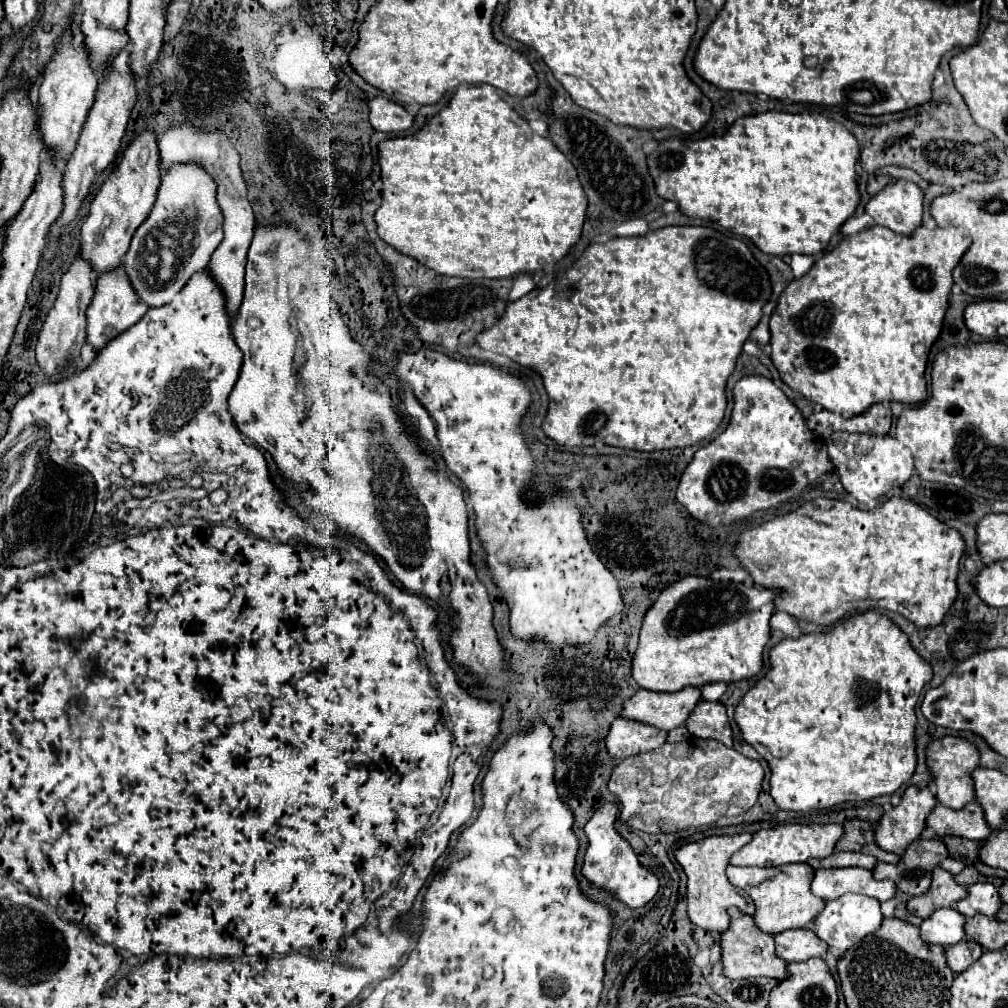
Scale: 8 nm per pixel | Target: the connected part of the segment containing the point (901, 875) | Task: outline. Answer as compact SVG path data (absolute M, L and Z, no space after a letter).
M914 840L898 864L878 862L872 874L876 880L892 880L904 894L920 896L930 886L934 866L944 858L948 858L948 850L942 840Z

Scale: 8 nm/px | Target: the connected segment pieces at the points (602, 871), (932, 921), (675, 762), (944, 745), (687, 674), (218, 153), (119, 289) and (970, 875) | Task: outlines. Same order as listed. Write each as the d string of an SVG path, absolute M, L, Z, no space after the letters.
M604 804L594 812L594 816L586 822L584 834L588 838L588 846L584 852L584 862L582 862L582 876L592 882L594 888L600 888L608 892L610 896L614 894L620 902L624 902L628 908L640 908L648 904L656 892L658 892L658 878L646 870L630 844L614 830L614 820L618 816L618 806L616 804Z
M940 908L918 926L920 936L928 944L950 946L964 938L964 916L956 908Z
M688 738L624 758L616 764L608 780L608 790L616 796L618 806L622 804L622 824L630 830L658 834L712 824L722 816L740 816L756 804L762 780L764 770L758 760L738 754L718 740Z
M944 736L940 740L932 740L926 746L926 766L936 782L936 800L948 808L964 808L968 802L974 800L974 782L972 770L978 766L978 750L964 738Z
M686 576L668 586L650 606L640 628L638 648L632 654L632 678L644 690L678 692L686 686L704 686L706 682L738 682L750 678L762 668L762 650L770 640L770 616L774 612L776 592L762 586L746 588L742 582L712 582L710 578Z
M174 124L174 128L168 128L160 136L160 162L162 162L162 172L176 164L176 162L186 162L186 160L196 160L198 164L204 164L204 168L210 172L210 176L218 184L218 204L224 214L224 240L212 254L212 260L208 264L208 272L212 278L218 282L226 296L226 310L230 316L236 314L238 306L242 304L242 290L244 290L244 266L246 266L246 252L252 242L252 222L256 226L252 208L248 204L248 186L244 182L242 170L240 170L240 154L232 146L226 134L220 130L200 130L192 128L190 124Z
M114 268L112 272L100 274L96 280L94 298L86 310L88 342L94 346L94 350L100 350L114 336L122 334L130 326L134 326L146 314L146 310L148 310L148 306L140 300L140 296L136 296L132 284L128 284L128 276L124 276L124 268Z
M966 866L960 874L956 874L954 880L956 880L960 886L970 886L970 884L976 884L976 882L992 882L994 886L1000 886L1000 884L1002 884L1000 878L986 878L986 876L980 876L980 874L976 872L976 868L970 868L970 866Z

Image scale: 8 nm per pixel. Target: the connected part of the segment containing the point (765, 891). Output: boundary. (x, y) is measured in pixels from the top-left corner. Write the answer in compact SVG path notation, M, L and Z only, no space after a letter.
M802 862L802 864L786 864L776 868L738 868L728 866L726 876L730 884L750 896L754 902L754 924L766 934L780 934L790 928L806 928L820 908L824 908L824 900L814 896L810 892L810 882L814 878L814 870Z

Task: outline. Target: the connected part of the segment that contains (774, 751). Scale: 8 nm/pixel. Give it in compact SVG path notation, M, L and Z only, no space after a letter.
M872 610L872 612L860 612L846 620L836 622L826 632L812 632L802 634L800 638L784 638L780 644L776 644L770 650L770 668L768 672L746 692L746 696L740 700L734 712L734 720L742 732L742 738L754 746L754 750L768 762L770 766L770 796L774 798L776 806L780 810L820 810L820 808L832 808L848 800L870 800L874 796L892 794L900 788L900 784L908 782L916 768L916 740L914 740L914 728L916 728L916 716L914 706L920 698L920 692L924 684L932 678L932 666L920 658L920 654L910 646L908 636L894 624L890 624L888 616Z

